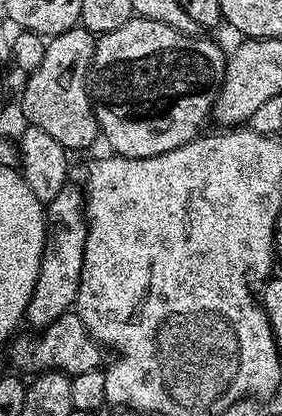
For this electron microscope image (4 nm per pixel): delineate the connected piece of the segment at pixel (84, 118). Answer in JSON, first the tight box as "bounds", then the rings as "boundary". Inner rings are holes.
{"bounds":[20,26,100,148],"boundary":[[[81,26],[51,37],[46,54],[33,72],[27,73],[20,108],[27,123],[38,130],[46,130],[63,148],[88,148],[100,136],[94,101],[88,91],[88,69],[96,49],[97,37]]]}

